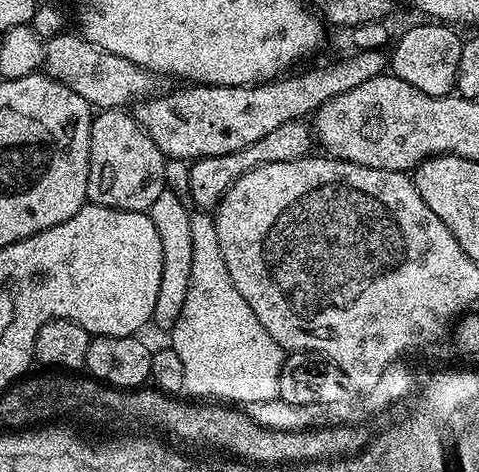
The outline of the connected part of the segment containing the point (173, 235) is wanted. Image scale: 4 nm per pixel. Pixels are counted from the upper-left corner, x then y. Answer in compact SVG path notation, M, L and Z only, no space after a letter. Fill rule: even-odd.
M166 189L163 193L159 193L155 205L149 207L147 214L155 225L155 233L159 233L159 245L163 245L163 277L159 281L159 297L155 297L152 322L169 329L172 328L173 322L177 320L183 309L183 301L187 297L189 288L193 252L191 211L186 200L175 197L173 191Z

